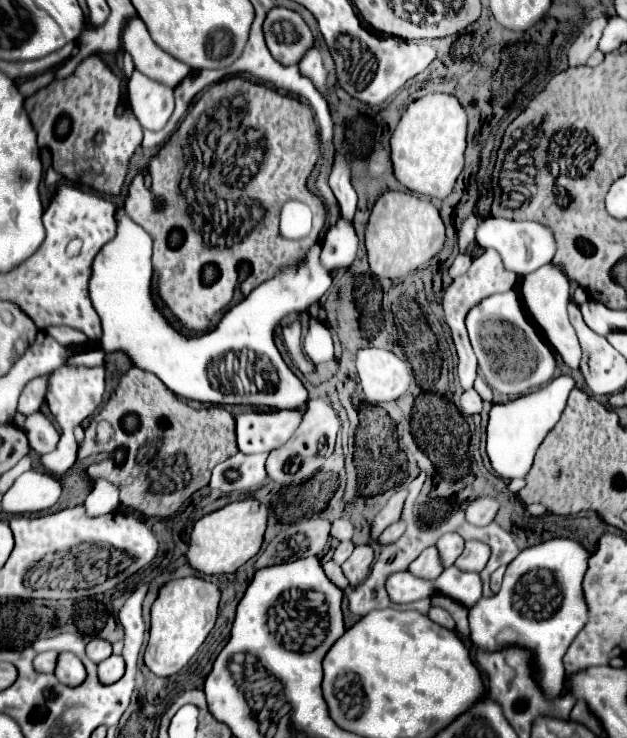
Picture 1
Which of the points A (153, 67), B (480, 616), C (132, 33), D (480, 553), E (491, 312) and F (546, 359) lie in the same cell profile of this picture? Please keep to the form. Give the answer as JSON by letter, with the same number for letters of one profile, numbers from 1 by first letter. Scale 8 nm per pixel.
{"A":1,"B":2,"C":1,"D":3,"E":4,"F":4}

